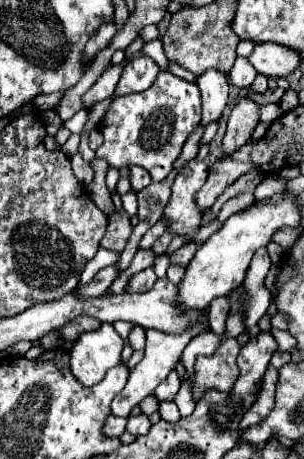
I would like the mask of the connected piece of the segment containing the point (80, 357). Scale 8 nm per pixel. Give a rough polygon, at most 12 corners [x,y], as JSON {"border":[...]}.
{"border":[[112,324],[80,334],[70,370],[82,386],[120,364],[124,340]]}

